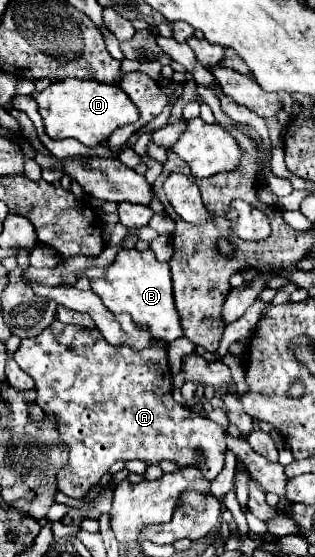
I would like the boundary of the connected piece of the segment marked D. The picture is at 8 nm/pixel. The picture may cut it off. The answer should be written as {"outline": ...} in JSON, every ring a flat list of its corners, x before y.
{"outline":[[63,79,51,83,43,91,33,91,31,99,37,103,37,111,43,117,45,133,51,139,73,137,87,147,97,147,105,141,119,125,127,125,139,119,139,111,131,99,117,85,105,85,91,79]]}

